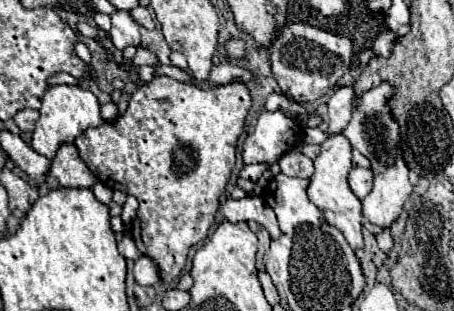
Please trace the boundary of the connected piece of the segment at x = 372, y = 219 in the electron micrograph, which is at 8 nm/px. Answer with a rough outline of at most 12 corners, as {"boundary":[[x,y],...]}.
{"boundary":[[390,82],[352,102],[344,136],[370,160],[370,224],[390,226],[412,194]]}

